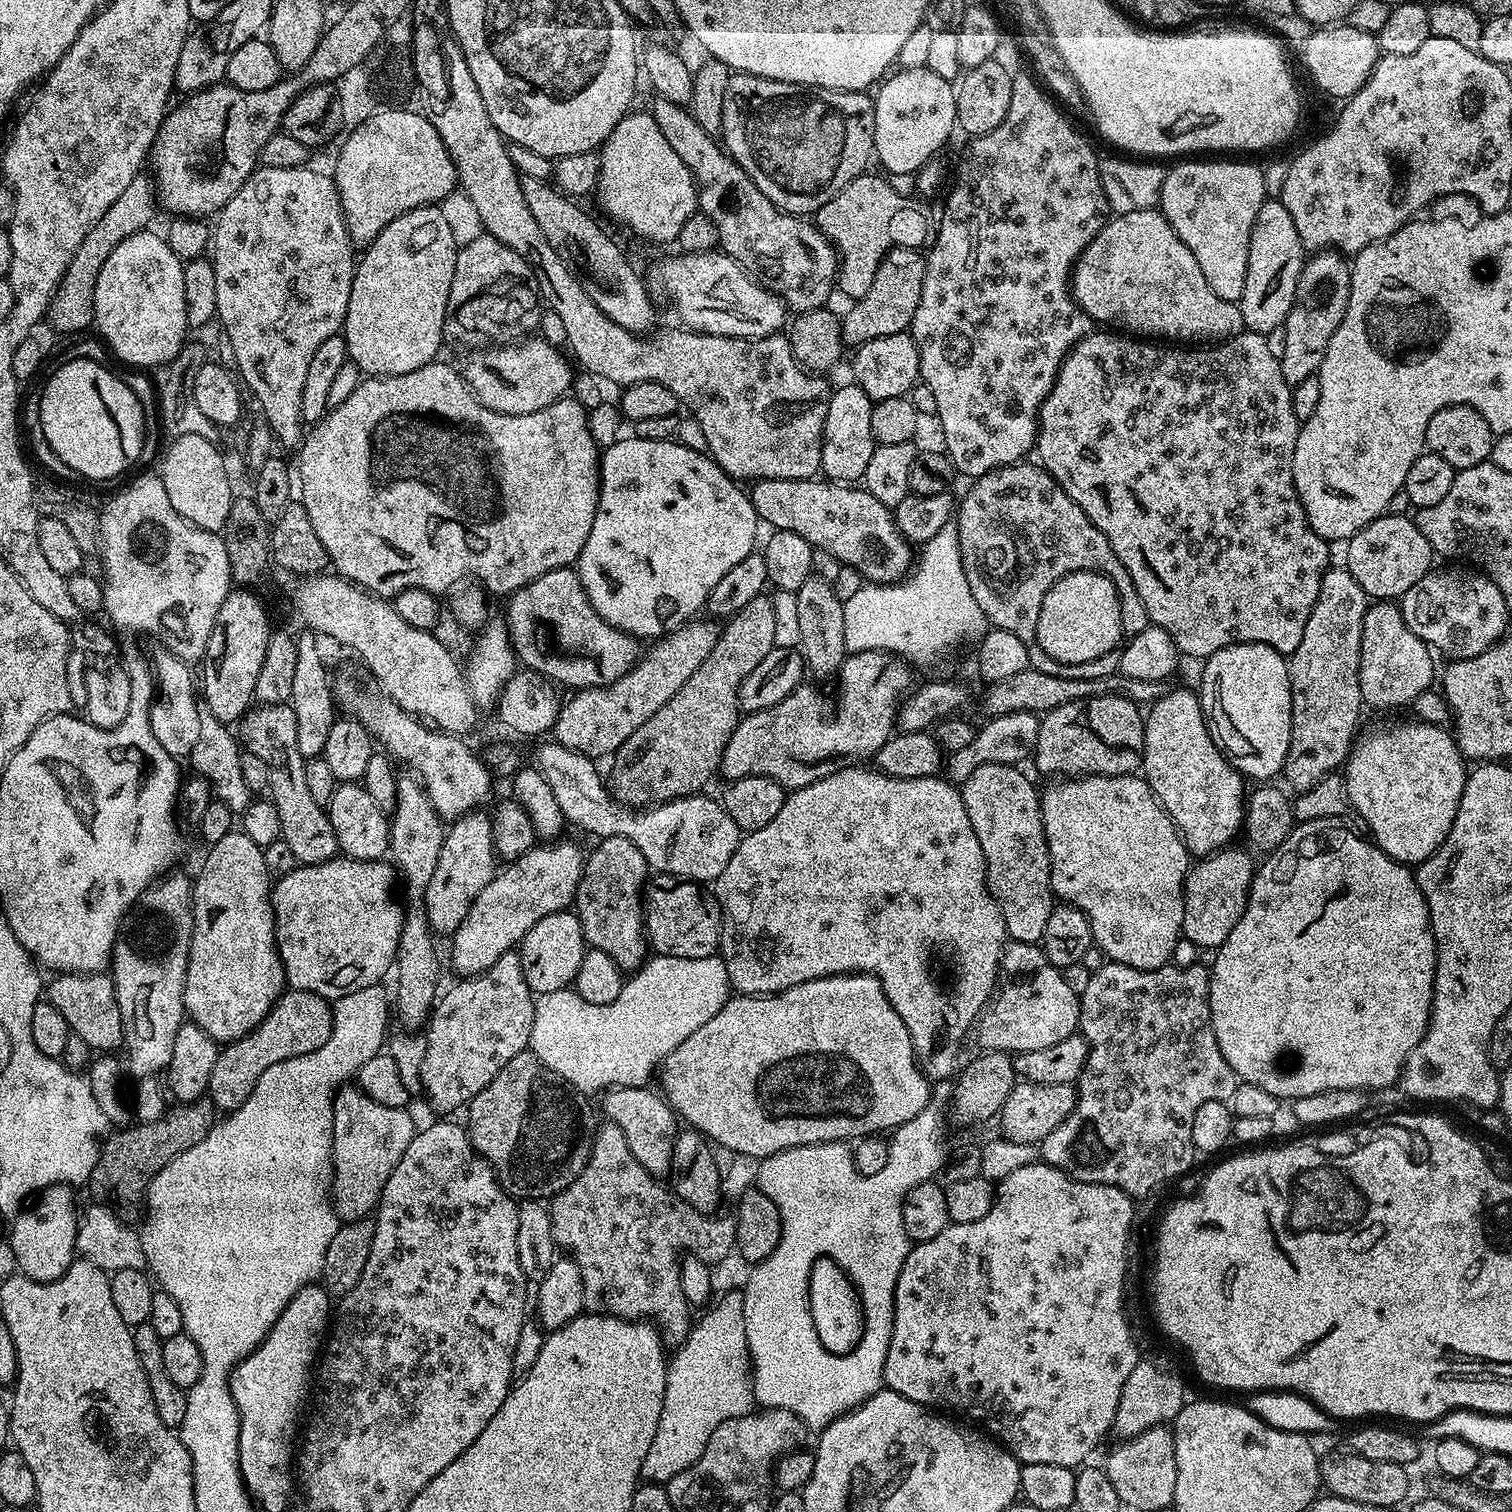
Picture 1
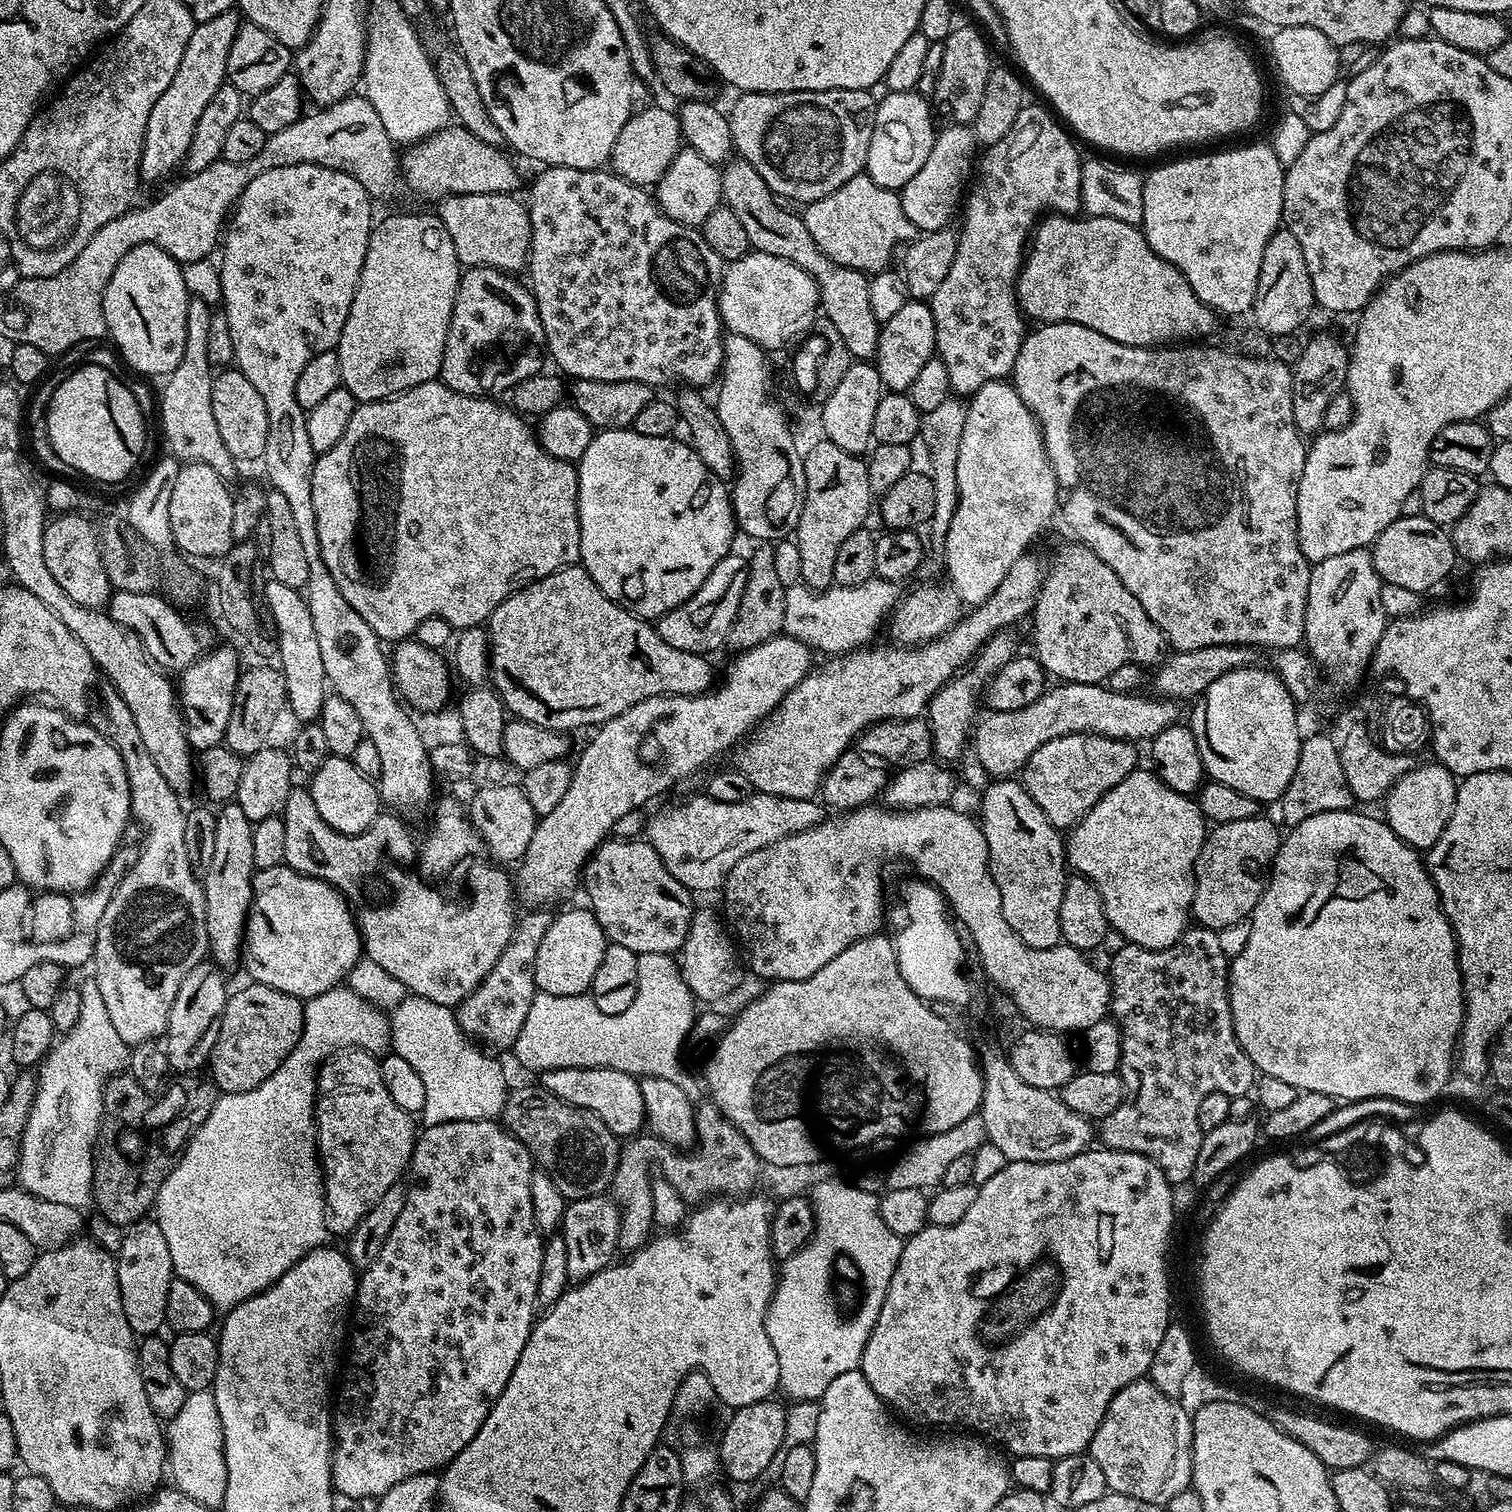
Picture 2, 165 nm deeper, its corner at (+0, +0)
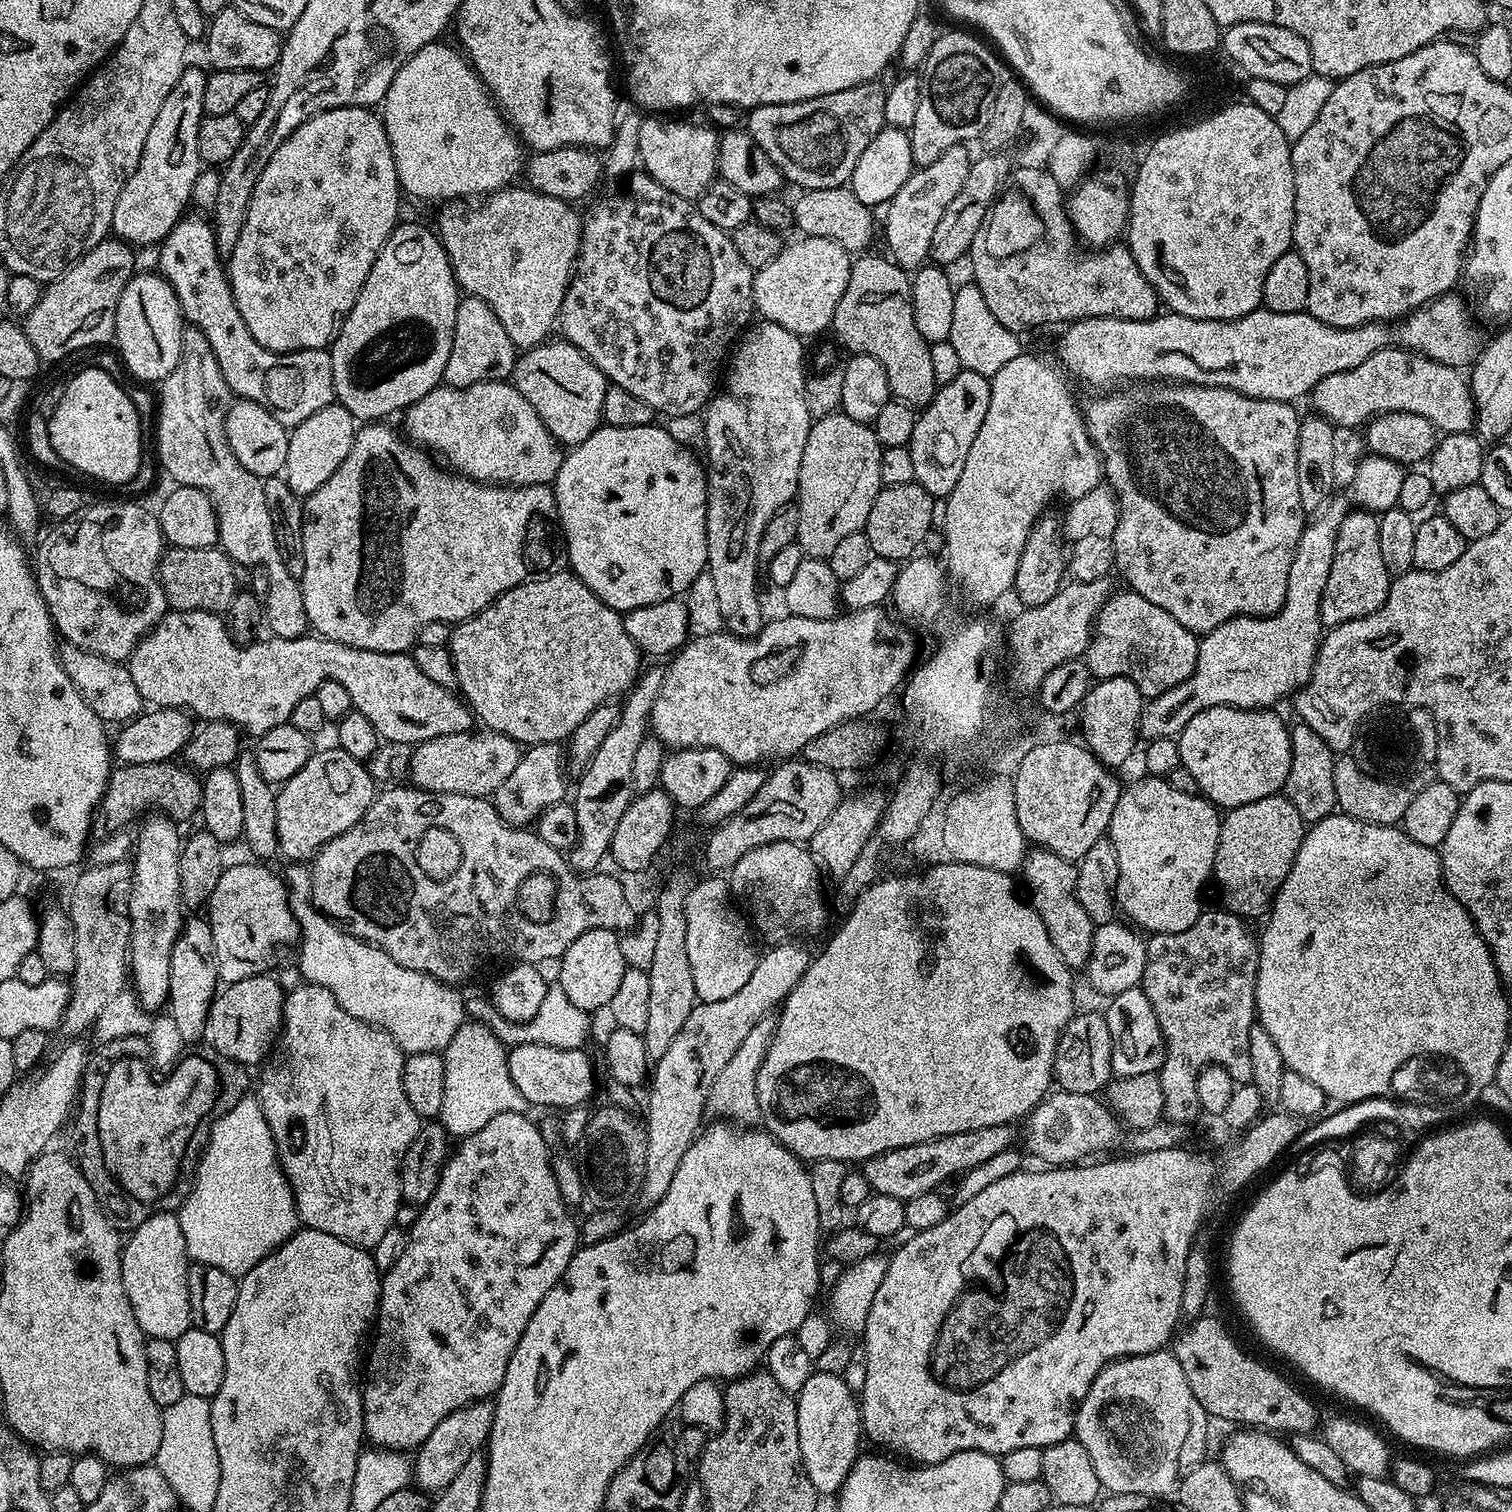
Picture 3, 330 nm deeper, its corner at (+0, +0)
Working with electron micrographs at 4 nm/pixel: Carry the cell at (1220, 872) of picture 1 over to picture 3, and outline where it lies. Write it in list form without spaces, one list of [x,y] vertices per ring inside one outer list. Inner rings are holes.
[[[1277,794],[1270,798],[1258,798],[1258,802],[1246,802],[1246,806],[1238,806],[1237,808],[1229,808],[1223,813],[1220,821],[1220,833],[1218,834],[1218,850],[1214,854],[1214,866],[1212,867],[1211,879],[1216,880],[1216,888],[1220,891],[1220,900],[1227,911],[1232,912],[1235,916],[1241,918],[1249,918],[1248,916],[1263,917],[1265,913],[1272,907],[1272,900],[1276,897],[1276,891],[1282,886],[1282,882],[1286,878],[1286,874],[1290,874],[1290,866],[1294,866],[1294,858],[1298,854],[1298,846],[1302,846],[1302,838],[1306,831],[1306,822],[1302,818],[1302,814],[1298,814],[1298,810],[1294,810],[1294,802],[1290,802],[1287,796]]]

